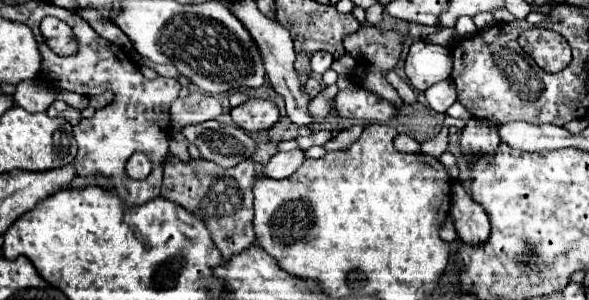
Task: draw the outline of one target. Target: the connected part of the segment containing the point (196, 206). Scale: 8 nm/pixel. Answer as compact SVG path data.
M169 156L165 160L165 176L161 186L161 196L165 200L171 200L179 206L183 206L187 212L199 216L207 230L211 232L211 238L215 246L219 248L223 258L229 258L235 252L241 252L255 244L255 232L253 232L253 178L257 176L253 160L243 160L237 166L221 168L209 160L197 158L183 162L177 156Z

